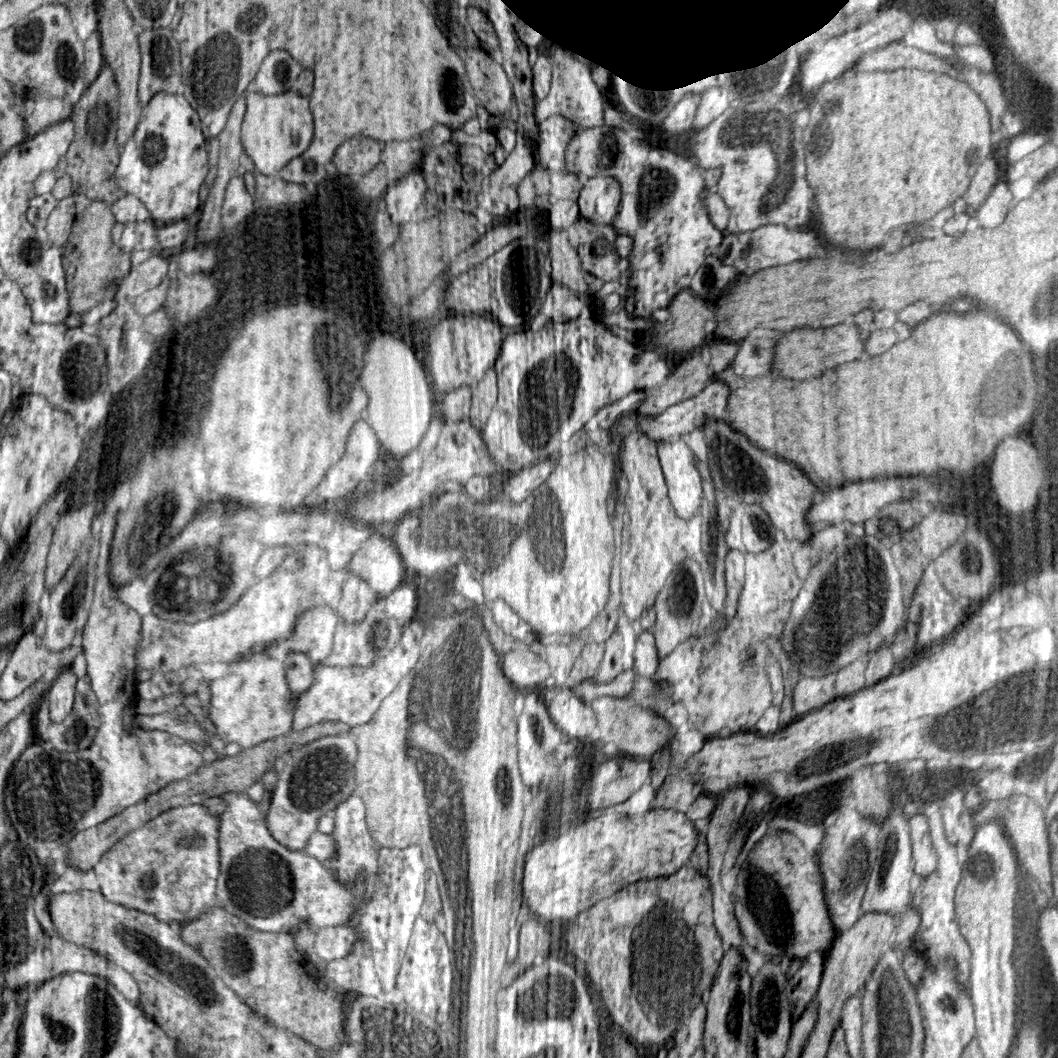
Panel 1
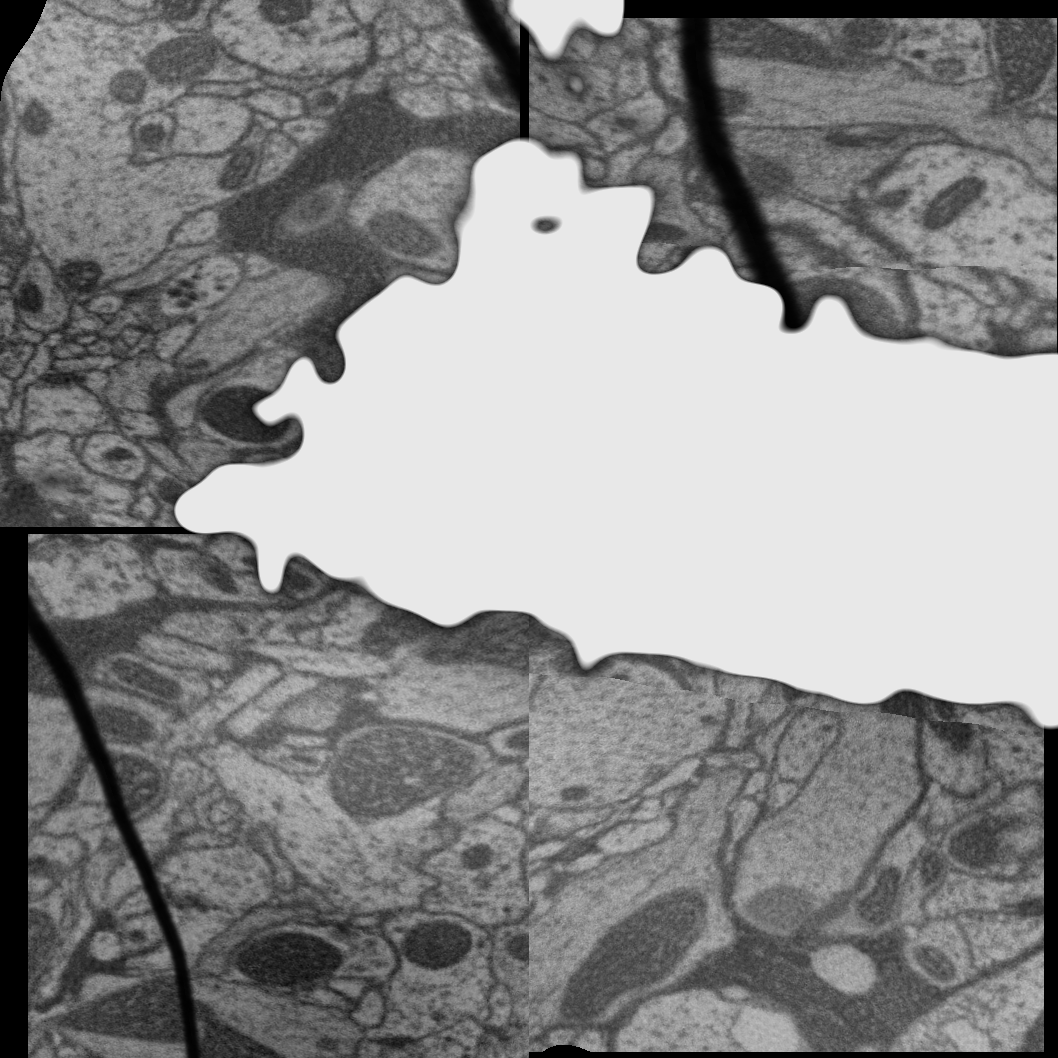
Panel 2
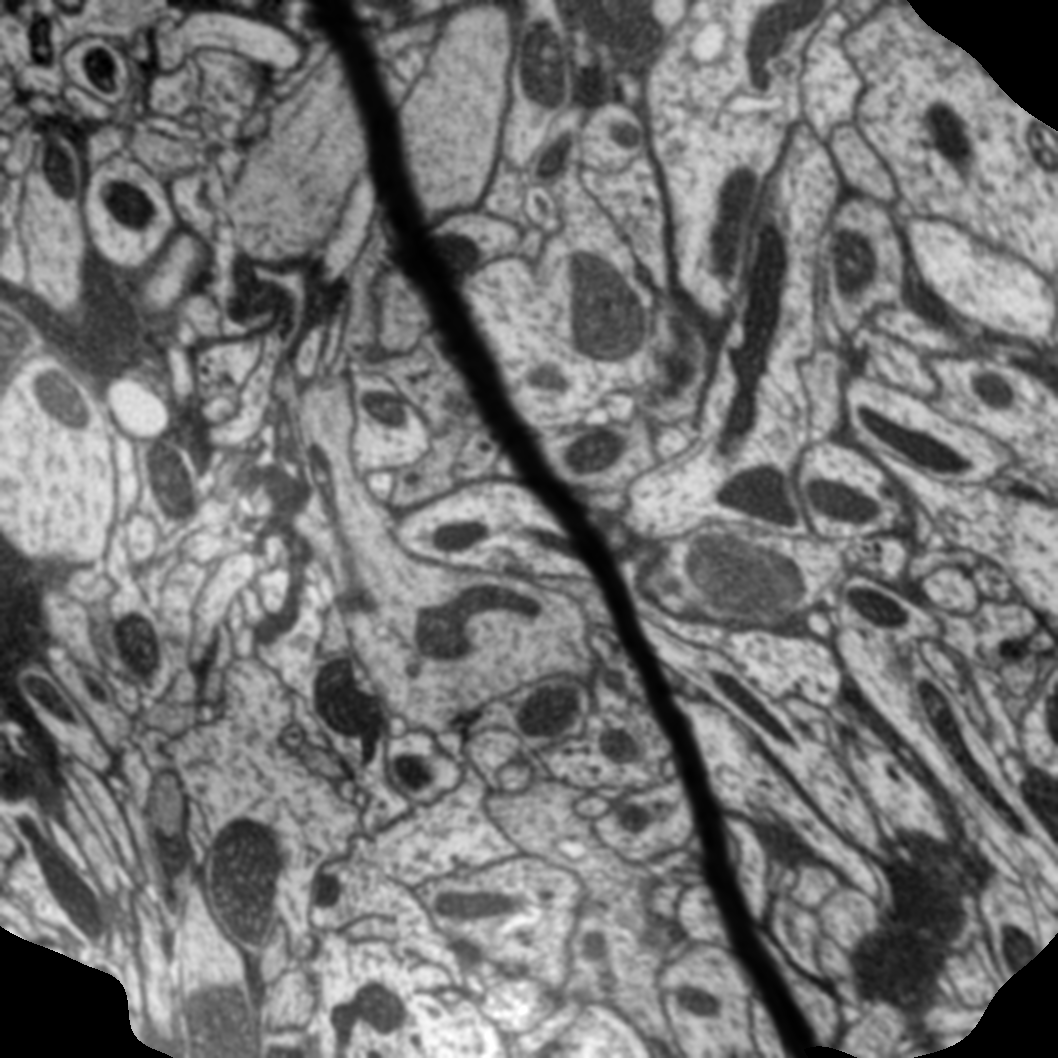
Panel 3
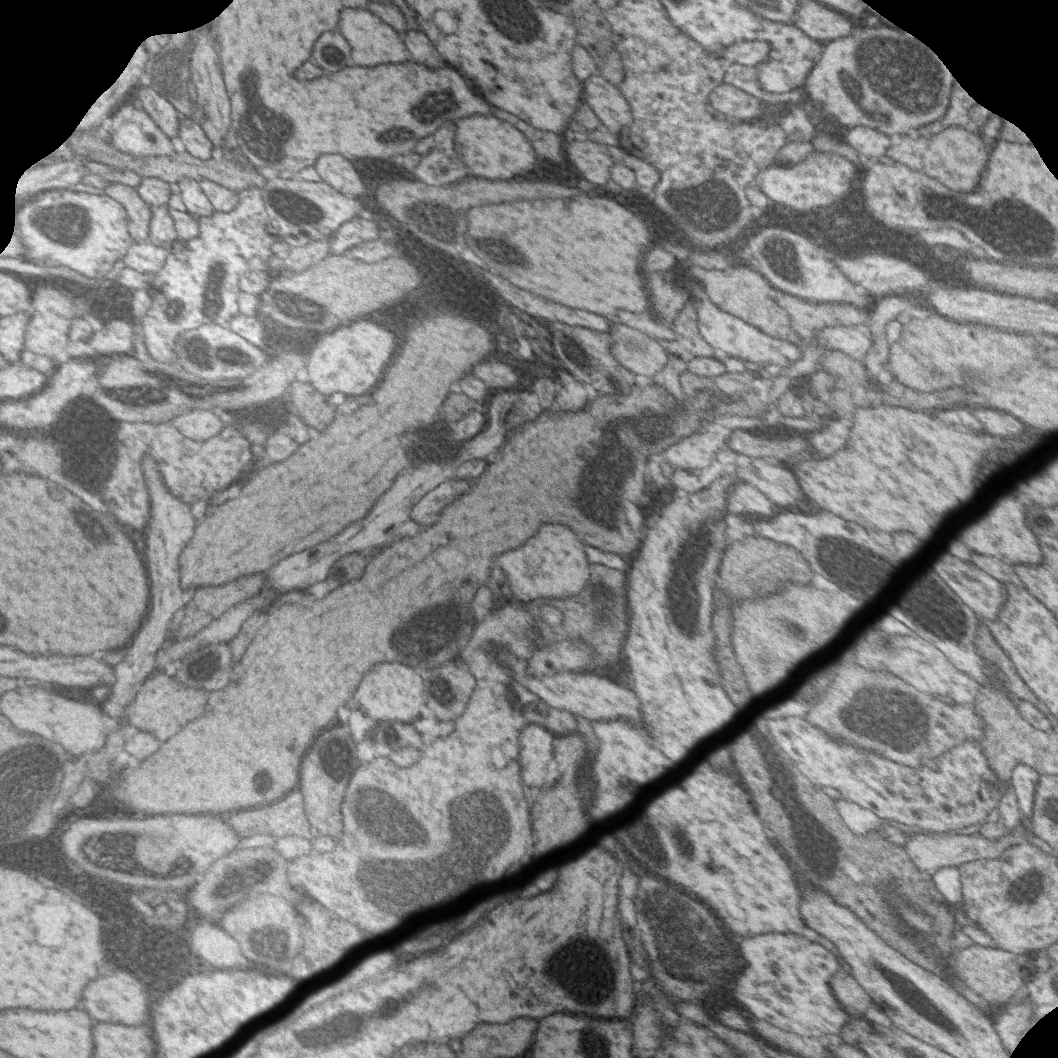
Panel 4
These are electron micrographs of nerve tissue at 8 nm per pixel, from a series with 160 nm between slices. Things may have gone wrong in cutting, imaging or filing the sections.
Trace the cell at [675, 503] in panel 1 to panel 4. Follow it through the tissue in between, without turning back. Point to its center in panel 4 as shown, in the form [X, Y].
[391, 694]

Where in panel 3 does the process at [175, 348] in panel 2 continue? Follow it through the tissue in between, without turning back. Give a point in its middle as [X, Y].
[10, 208]

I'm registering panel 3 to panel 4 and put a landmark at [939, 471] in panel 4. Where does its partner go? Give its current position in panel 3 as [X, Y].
[241, 790]

